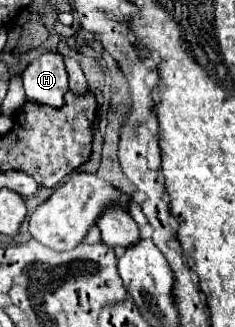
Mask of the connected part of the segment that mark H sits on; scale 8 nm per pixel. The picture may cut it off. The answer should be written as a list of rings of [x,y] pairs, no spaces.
[[[47,51],[37,57],[21,75],[27,101],[63,107],[65,93],[69,91],[69,73],[65,69],[65,55]]]

